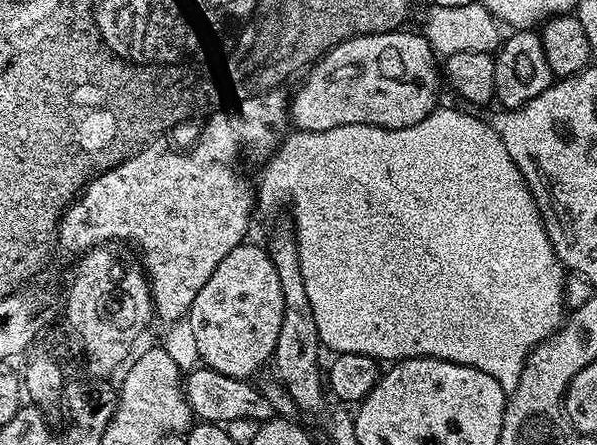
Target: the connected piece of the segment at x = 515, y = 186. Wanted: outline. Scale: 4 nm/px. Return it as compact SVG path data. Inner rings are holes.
M437 107L429 116L425 119L421 119L421 123L413 123L413 127L382 129L376 125L346 125L345 127L333 127L329 131L305 131L304 133L291 131L291 134L288 132L286 136L280 140L275 152L265 163L268 164L263 171L259 189L257 185L257 201L258 204L260 201L267 209L273 209L283 203L291 203L291 209L295 212L293 228L295 230L295 238L297 239L297 247L299 248L299 267L305 281L305 295L309 295L309 307L313 307L313 319L317 323L317 335L319 336L324 350L332 349L330 352L335 355L341 353L369 355L380 363L394 363L404 361L405 359L413 359L414 357L436 357L437 359L445 359L449 363L461 363L465 367L477 367L477 371L485 371L485 375L493 375L493 379L497 379L497 383L501 383L503 390L510 395L517 387L517 379L521 377L521 371L525 367L527 356L530 355L545 338L553 336L565 320L565 270L562 263L557 259L553 247L549 243L549 235L543 226L543 220L539 214L537 203L533 199L533 195L529 191L529 187L517 167L517 163L513 163L513 155L509 155L509 151L505 151L505 143L501 143L501 135L495 129L494 124L492 124L490 120L482 121L481 118L474 117L471 113L462 113L459 109L443 108L444 107Z

